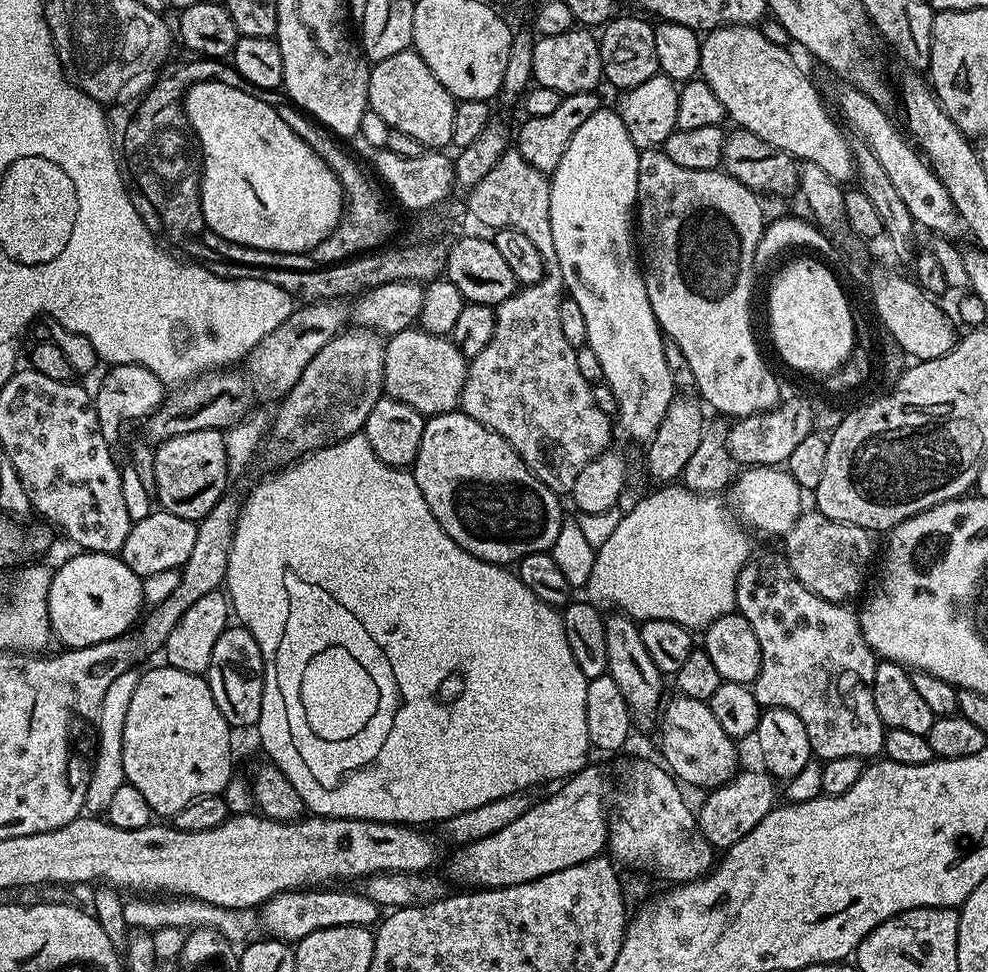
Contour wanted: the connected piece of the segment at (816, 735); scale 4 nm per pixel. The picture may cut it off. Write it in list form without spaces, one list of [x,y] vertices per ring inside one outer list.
[[[779,551],[764,552],[761,556],[759,554],[753,555],[745,562],[741,573],[738,574],[735,611],[744,616],[746,622],[750,622],[754,634],[758,634],[758,646],[762,646],[762,666],[758,670],[758,678],[750,685],[754,698],[760,704],[761,709],[785,708],[790,710],[790,714],[798,714],[798,718],[802,718],[802,726],[806,726],[806,734],[810,738],[813,757],[819,758],[821,761],[833,760],[834,758],[858,758],[859,760],[876,758],[884,750],[886,729],[878,714],[878,706],[874,706],[874,670],[878,663],[878,657],[862,634],[859,615],[855,611],[851,612],[848,608],[850,607],[843,603],[827,601],[826,598],[806,590],[806,586],[802,586],[802,582],[798,582],[798,578],[794,578],[794,570],[790,570],[790,562]]]

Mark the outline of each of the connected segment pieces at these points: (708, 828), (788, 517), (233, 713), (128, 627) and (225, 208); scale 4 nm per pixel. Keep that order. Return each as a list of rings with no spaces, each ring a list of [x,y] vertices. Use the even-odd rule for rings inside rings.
[[[737,771],[735,777],[719,788],[711,789],[704,800],[704,805],[698,808],[698,827],[704,837],[717,850],[727,850],[734,842],[742,842],[778,800],[778,784],[767,771],[744,772]],[[777,796],[777,800],[776,800]]]
[[[748,466],[744,472],[735,477],[730,485],[730,507],[736,519],[745,529],[753,533],[761,532],[764,536],[777,536],[783,538],[788,531],[798,522],[800,513],[805,511],[805,493],[794,482],[794,478],[783,467],[757,468]]]
[[[242,626],[225,628],[218,642],[214,642],[214,654],[210,654],[206,679],[214,694],[214,702],[218,702],[218,710],[222,710],[222,718],[226,718],[229,726],[239,730],[251,724],[252,727],[259,725],[264,693],[264,659],[250,630]]]
[[[83,550],[75,554],[77,556],[70,557],[52,574],[48,617],[53,637],[57,641],[61,640],[65,649],[70,649],[118,640],[131,633],[145,611],[145,581],[138,574],[134,574],[134,570],[130,570],[130,566],[126,566],[126,562],[119,555]]]
[[[230,85],[208,86],[204,90],[205,97],[197,98],[196,108],[184,108],[184,118],[200,143],[200,156],[204,159],[198,175],[205,229],[226,238],[226,242],[247,248],[311,253],[322,238],[340,225],[340,217],[344,214],[344,188],[336,175],[309,144],[290,130],[279,111],[267,104],[267,99],[254,97]]]

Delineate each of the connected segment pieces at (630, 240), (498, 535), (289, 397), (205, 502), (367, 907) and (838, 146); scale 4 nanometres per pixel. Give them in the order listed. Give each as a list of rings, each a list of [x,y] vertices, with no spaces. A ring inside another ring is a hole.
[[[601,106],[597,112],[590,114],[590,118],[586,118],[586,122],[582,122],[582,126],[578,126],[574,138],[570,138],[570,146],[566,146],[566,154],[562,154],[562,162],[558,162],[555,172],[551,173],[550,230],[554,234],[554,250],[558,254],[558,266],[562,270],[567,295],[574,302],[578,302],[578,306],[582,306],[582,314],[586,317],[587,347],[592,348],[594,354],[598,354],[598,362],[602,362],[603,383],[608,384],[610,390],[613,391],[614,398],[617,399],[617,410],[614,416],[618,421],[619,431],[621,428],[632,440],[648,442],[656,435],[658,426],[662,426],[662,418],[666,418],[666,410],[670,406],[673,396],[677,395],[677,391],[670,378],[670,366],[666,366],[666,354],[664,353],[666,337],[660,330],[659,322],[654,318],[654,310],[650,306],[650,298],[646,294],[642,264],[638,259],[637,249],[634,247],[634,209],[638,190],[640,154],[641,149],[636,148],[634,142],[630,142],[630,134],[626,134],[626,126],[622,122],[619,111],[612,109],[611,112],[608,106]]]
[[[459,410],[425,419],[416,463],[411,465],[410,471],[442,530],[471,556],[491,564],[512,566],[530,554],[551,550],[566,519],[566,513],[560,509],[561,497],[529,470],[510,442]]]
[[[353,327],[352,332],[349,330],[341,331],[330,342],[326,342],[326,346],[322,346],[322,350],[318,350],[318,354],[314,354],[314,358],[310,358],[310,366],[306,366],[306,370],[302,370],[302,378],[298,378],[298,382],[294,382],[292,389],[279,401],[280,404],[276,408],[276,417],[273,418],[272,424],[270,420],[270,440],[272,436],[272,444],[284,456],[292,456],[288,458],[299,458],[309,452],[318,450],[319,448],[328,448],[331,444],[337,444],[340,440],[345,440],[351,436],[357,435],[363,429],[366,418],[370,418],[370,410],[374,410],[374,406],[382,398],[382,389],[384,387],[384,345],[381,333],[371,330],[365,330]]]
[[[219,428],[194,430],[181,436],[171,436],[168,440],[159,441],[155,445],[154,455],[154,482],[156,483],[154,495],[160,499],[159,507],[170,514],[178,514],[178,518],[201,521],[219,500],[225,499],[228,488],[228,446],[226,436]]]
[[[317,886],[307,890],[295,892],[283,892],[274,898],[267,900],[259,909],[259,919],[263,931],[269,937],[287,942],[298,942],[306,938],[306,934],[314,934],[314,930],[326,930],[330,926],[362,926],[372,928],[381,919],[382,910],[370,898],[366,898],[363,892],[353,890],[347,892],[344,886]]]
[[[724,24],[721,28],[711,29],[700,41],[699,75],[708,83],[710,90],[714,90],[718,102],[722,102],[727,119],[733,120],[736,128],[745,128],[750,134],[758,134],[762,142],[778,146],[778,150],[790,154],[796,161],[814,162],[822,166],[830,178],[847,182],[851,176],[853,179],[856,172],[853,145],[848,145],[843,130],[836,125],[837,117],[828,113],[819,90],[796,65],[790,52],[787,47],[774,45],[764,38],[759,27],[751,24]]]

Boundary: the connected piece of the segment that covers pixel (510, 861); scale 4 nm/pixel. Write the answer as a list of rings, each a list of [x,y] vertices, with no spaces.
[[[586,766],[581,772],[567,777],[553,796],[537,799],[532,808],[526,810],[522,818],[510,822],[506,830],[498,830],[498,834],[490,834],[490,838],[453,851],[456,853],[448,864],[447,875],[464,884],[460,886],[475,886],[480,890],[509,888],[601,855],[608,843],[610,827],[608,780],[602,769],[592,767]]]

